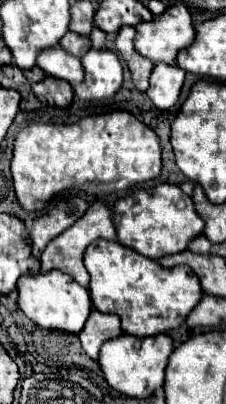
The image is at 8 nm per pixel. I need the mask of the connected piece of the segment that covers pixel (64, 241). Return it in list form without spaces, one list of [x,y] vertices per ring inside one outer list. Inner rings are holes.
[[[95,201],[87,209],[87,213],[75,225],[71,225],[71,229],[63,231],[59,237],[55,237],[55,241],[49,241],[47,249],[41,255],[41,273],[59,269],[59,271],[71,275],[79,285],[87,287],[89,285],[89,273],[83,265],[83,253],[85,253],[85,247],[89,243],[93,243],[95,239],[115,239],[115,227],[113,227],[113,221],[111,221],[111,211],[101,201]]]

